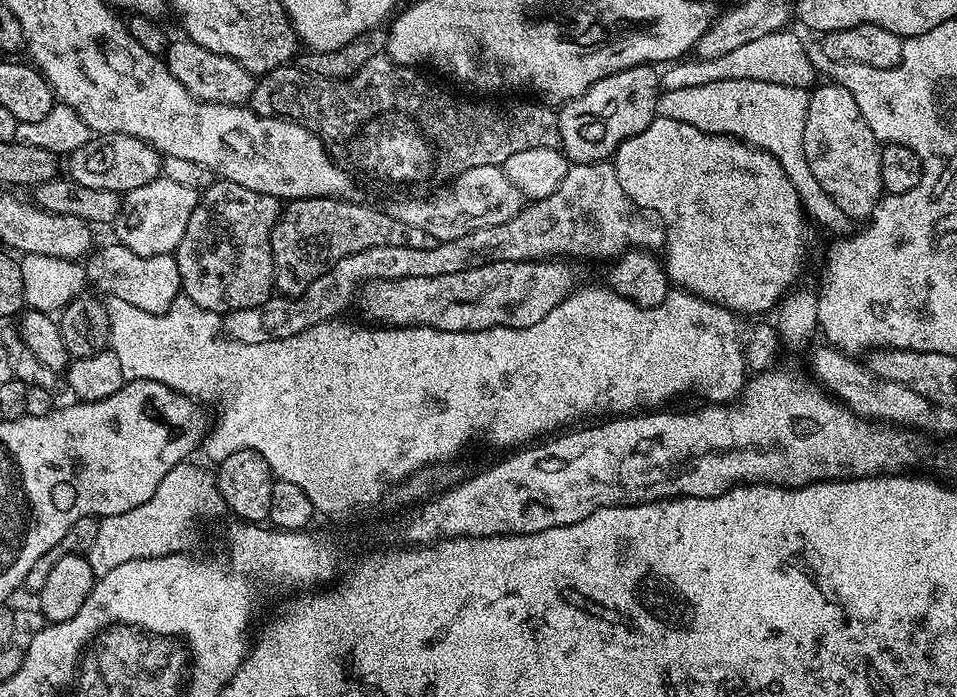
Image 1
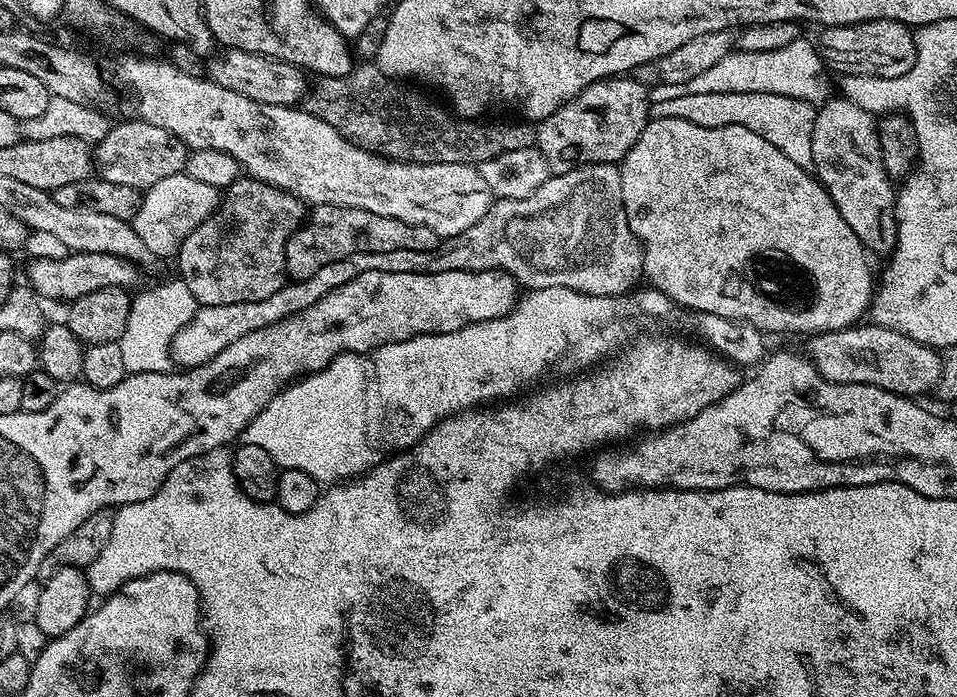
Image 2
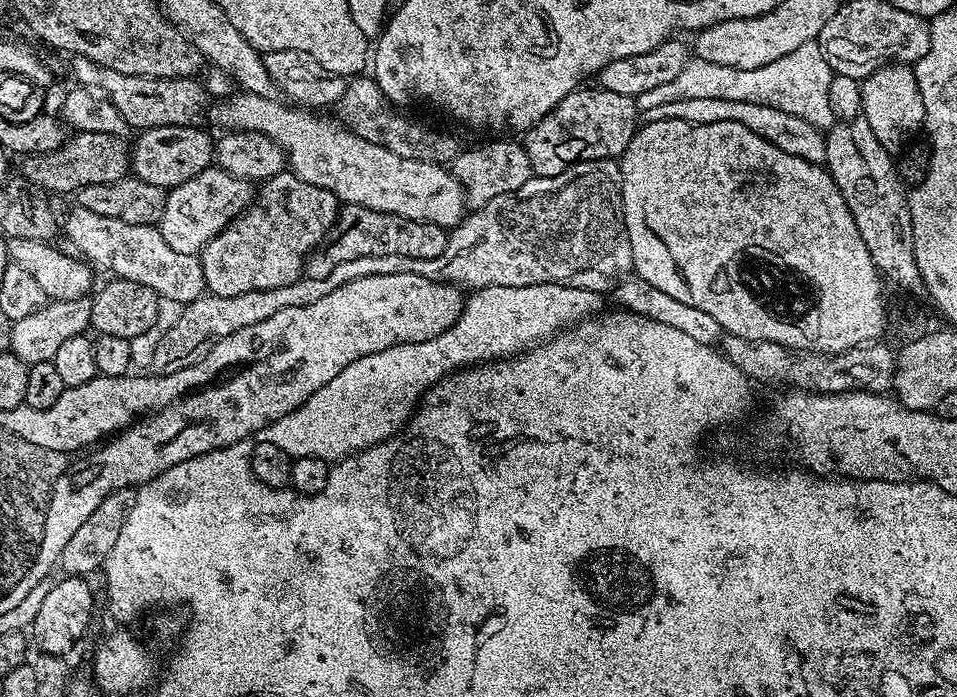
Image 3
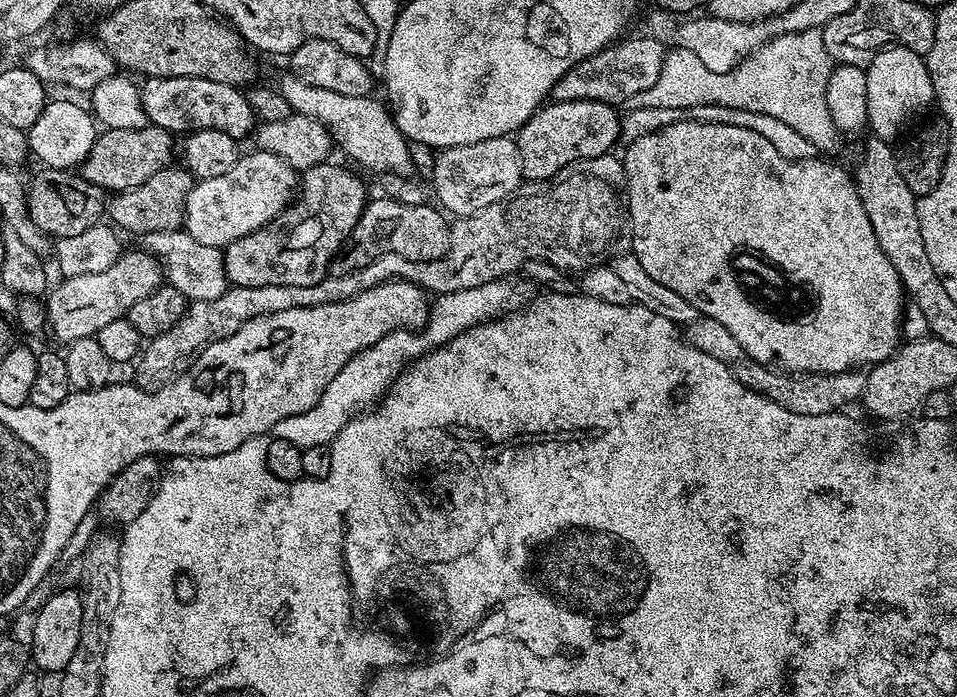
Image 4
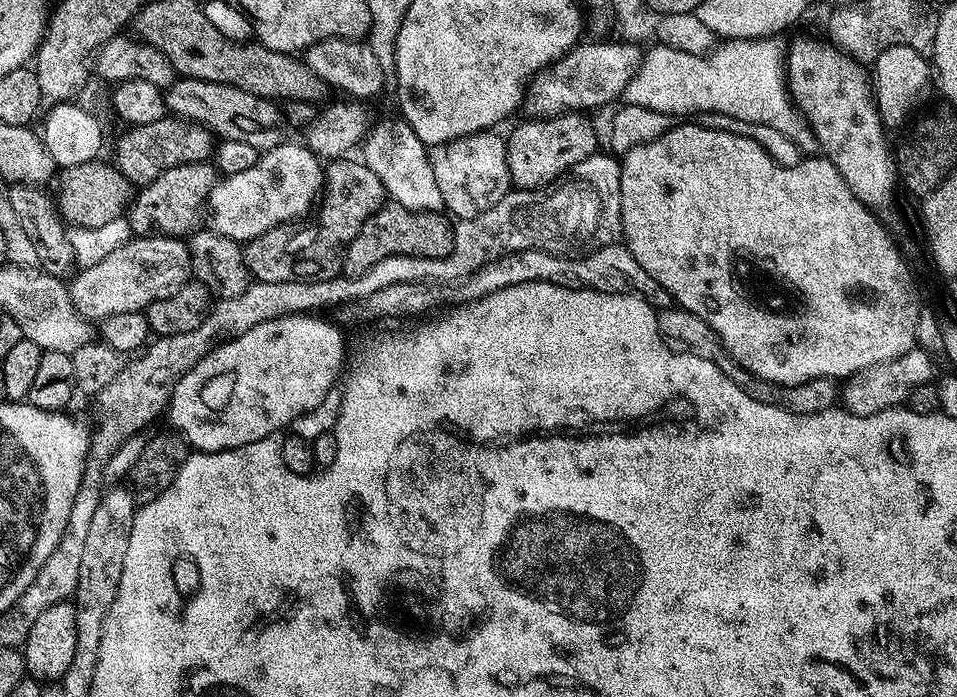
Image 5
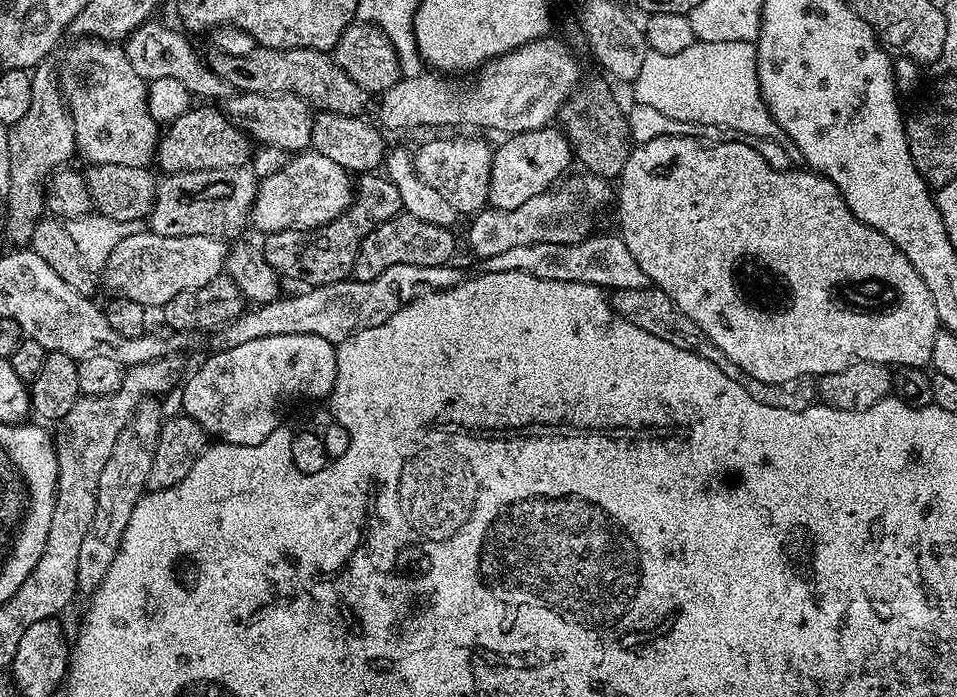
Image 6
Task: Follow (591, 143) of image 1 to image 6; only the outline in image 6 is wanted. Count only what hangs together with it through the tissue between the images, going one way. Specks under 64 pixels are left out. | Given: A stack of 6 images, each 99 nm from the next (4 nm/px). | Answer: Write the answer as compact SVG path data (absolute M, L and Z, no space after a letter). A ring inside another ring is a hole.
M556 126L514 132L501 140L504 141L495 145L492 154L488 191L488 204L498 210L515 210L517 206L522 206L522 202L549 191L569 171L567 168L574 164L572 143Z

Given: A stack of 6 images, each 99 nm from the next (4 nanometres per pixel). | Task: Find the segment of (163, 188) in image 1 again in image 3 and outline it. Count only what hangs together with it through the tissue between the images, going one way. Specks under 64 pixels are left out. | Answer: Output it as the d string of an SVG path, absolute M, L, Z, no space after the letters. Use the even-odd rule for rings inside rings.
M218 167L207 168L202 174L190 178L190 182L182 182L177 188L171 189L164 197L164 209L158 225L162 238L166 238L174 250L182 254L197 255L201 248L205 248L221 232L233 218L239 216L254 199L254 188L251 183L242 178L234 178L229 172L224 172Z

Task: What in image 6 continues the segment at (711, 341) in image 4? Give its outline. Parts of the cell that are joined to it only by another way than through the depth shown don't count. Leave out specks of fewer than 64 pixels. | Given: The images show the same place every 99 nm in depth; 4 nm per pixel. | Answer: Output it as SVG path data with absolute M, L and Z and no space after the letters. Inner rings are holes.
M649 286L638 290L615 290L611 293L610 299L612 309L618 314L622 314L622 318L626 318L626 322L634 322L634 326L646 330L646 334L654 334L674 346L685 348L687 352L699 352L702 358L714 362L714 366L718 366L718 370L722 370L722 374L726 374L726 378L738 382L738 386L742 386L744 392L750 394L750 398L754 398L754 402L762 402L762 406L774 406L774 410L806 410L817 403L817 377L799 376L790 378L790 382L781 384L758 382L758 378L746 374L746 370L742 370L742 366L730 362L730 358L726 358L723 350L714 346L714 342L710 342L708 335L694 321L686 318L686 314L682 314L682 310L678 310L676 303L661 288Z

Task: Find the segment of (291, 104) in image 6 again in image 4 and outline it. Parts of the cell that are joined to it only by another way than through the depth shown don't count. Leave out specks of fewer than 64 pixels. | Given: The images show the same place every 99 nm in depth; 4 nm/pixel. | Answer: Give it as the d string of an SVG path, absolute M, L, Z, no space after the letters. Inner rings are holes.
M149 76L140 84L140 97L148 124L173 134L222 130L240 142L243 136L251 137L258 124L255 110L237 85L210 82L210 78Z

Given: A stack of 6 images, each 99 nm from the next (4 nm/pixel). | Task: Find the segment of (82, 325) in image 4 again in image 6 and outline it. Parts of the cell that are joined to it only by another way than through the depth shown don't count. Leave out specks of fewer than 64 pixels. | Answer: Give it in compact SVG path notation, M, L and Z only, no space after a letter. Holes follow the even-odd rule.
M145 230L138 234L130 234L114 246L110 258L106 258L106 266L102 270L102 284L109 288L109 293L122 298L134 298L134 302L144 305L149 310L163 309L174 294L182 290L194 290L194 286L206 286L214 277L225 271L229 245L223 239L214 236L179 236L170 238L162 234L154 234Z

